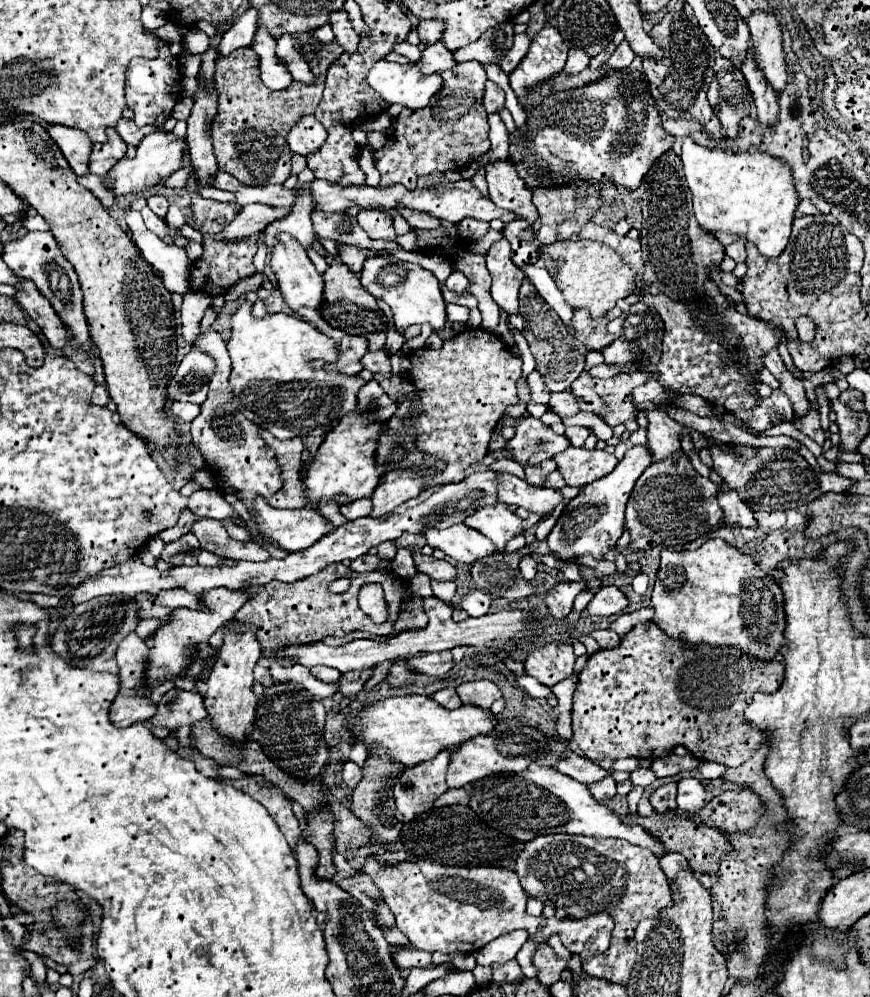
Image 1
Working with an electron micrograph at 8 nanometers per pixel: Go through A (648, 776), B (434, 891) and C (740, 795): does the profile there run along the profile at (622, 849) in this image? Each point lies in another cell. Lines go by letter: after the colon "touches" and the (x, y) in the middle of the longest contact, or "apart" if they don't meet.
A: apart
B: touches (611, 932)
C: apart

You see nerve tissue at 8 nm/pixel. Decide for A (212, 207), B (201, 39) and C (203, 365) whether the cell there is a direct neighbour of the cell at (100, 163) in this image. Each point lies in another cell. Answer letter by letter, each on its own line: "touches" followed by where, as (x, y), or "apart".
A: apart
B: apart
C: apart

